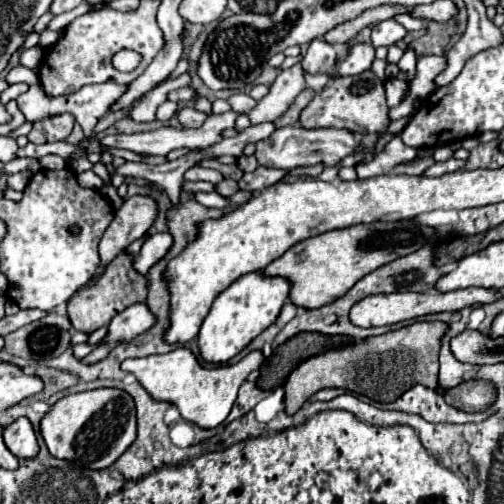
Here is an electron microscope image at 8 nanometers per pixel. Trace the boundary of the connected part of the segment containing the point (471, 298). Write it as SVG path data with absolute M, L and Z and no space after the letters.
M464 288L464 290L452 290L452 292L432 292L432 294L416 294L416 292L394 292L394 294L374 294L366 296L364 300L356 302L350 310L350 322L360 328L372 328L372 326L388 326L398 324L406 320L420 318L424 314L436 314L436 312L456 312L466 306L482 306L496 298L500 298L500 292L486 290L486 288Z

